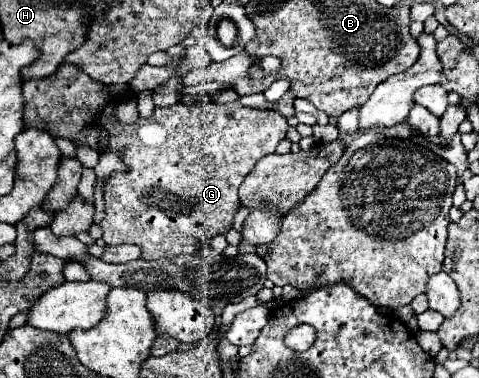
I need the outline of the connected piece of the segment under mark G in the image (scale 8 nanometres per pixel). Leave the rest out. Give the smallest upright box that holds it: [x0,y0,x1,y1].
[23,63,289,259]

